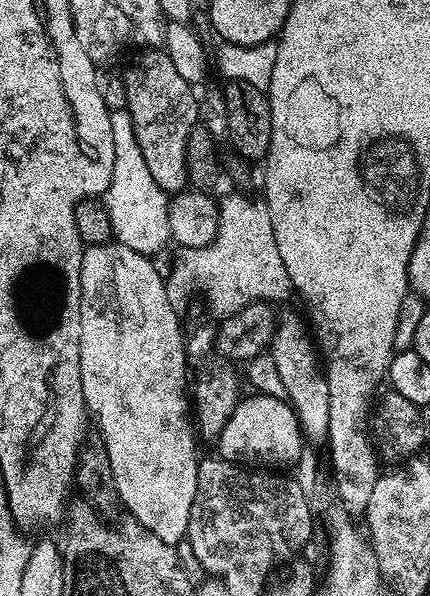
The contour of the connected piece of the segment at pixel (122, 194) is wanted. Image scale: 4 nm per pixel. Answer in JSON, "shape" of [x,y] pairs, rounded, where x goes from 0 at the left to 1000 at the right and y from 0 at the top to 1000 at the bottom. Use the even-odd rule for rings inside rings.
{"shape":[[[293,181],[258,185],[263,215],[263,295],[253,302],[249,324],[237,327],[240,347],[249,351],[265,404],[309,416],[309,423],[360,430],[386,406],[400,404],[393,383],[391,327],[356,302],[328,248],[319,248],[319,228],[309,201]]]}

